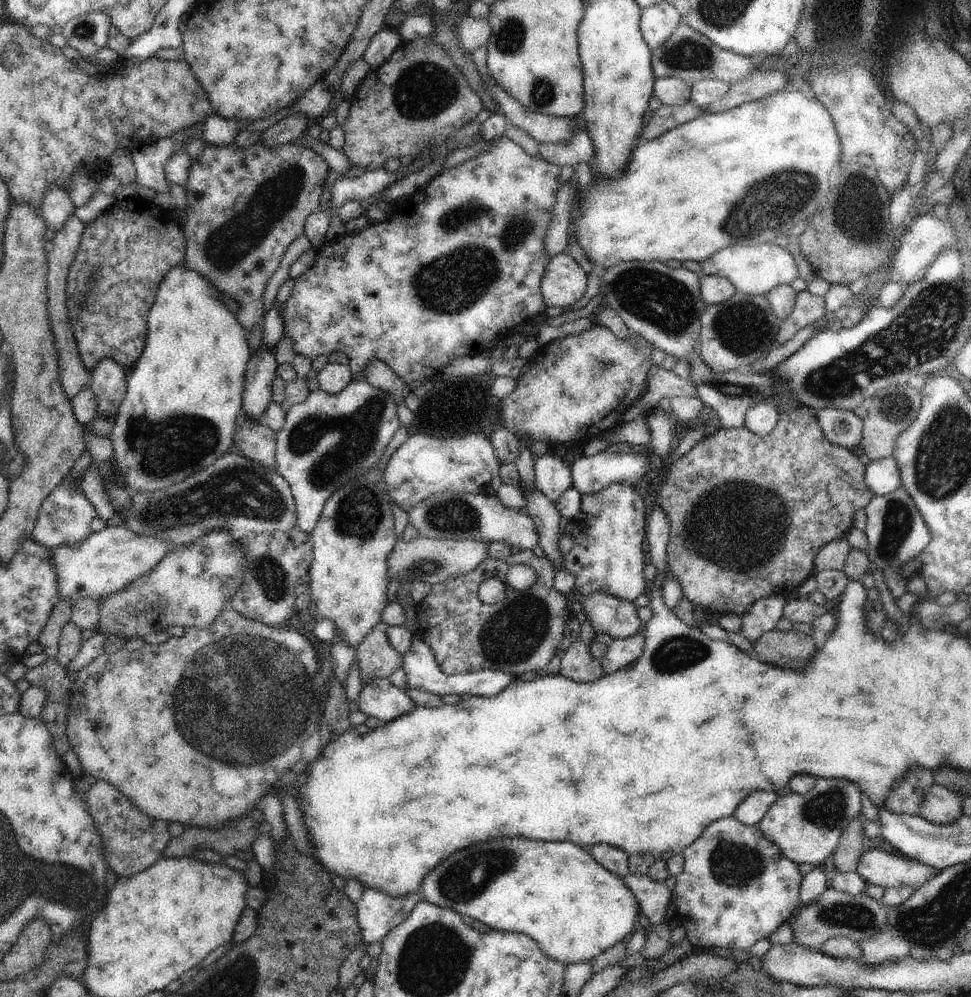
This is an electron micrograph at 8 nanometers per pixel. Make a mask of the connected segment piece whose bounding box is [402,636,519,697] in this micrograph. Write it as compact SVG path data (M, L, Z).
M420 636L412 637L411 647L403 656L402 668L406 672L408 687L416 687L441 697L445 694L495 697L504 688L508 687L514 679L519 678L514 673L501 670L491 671L488 669L479 670L475 673L464 673L462 675L447 675L435 661L435 656L430 646L424 640L420 640Z

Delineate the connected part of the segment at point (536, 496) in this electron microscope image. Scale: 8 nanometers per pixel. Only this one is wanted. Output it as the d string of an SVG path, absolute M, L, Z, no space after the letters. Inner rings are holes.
M538 487L523 492L524 511L534 521L539 536L538 544L543 548L556 568L562 568L564 555L559 549L559 540L564 533L559 532L561 512Z

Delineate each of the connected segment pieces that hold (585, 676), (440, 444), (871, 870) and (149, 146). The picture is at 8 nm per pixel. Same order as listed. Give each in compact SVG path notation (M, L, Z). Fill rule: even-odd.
M577 640L561 659L559 673L577 683L591 683L604 676L601 661L592 656L591 647Z
M484 434L462 438L438 438L412 435L391 456L385 469L385 481L394 503L408 512L415 505L445 492L482 493L494 476L500 475L501 464L490 439Z
M875 848L865 849L858 859L856 871L868 884L881 885L884 890L897 885L912 885L916 890L935 875L922 863Z
M173 138L142 143L131 151L129 156L133 159L136 182L158 194L167 192L171 184L166 181L164 166L175 151Z

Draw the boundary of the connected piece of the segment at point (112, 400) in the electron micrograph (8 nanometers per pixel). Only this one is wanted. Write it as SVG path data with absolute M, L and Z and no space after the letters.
M104 359L92 372L90 387L98 401L96 416L112 419L117 416L127 393L127 379L123 366L112 359Z

